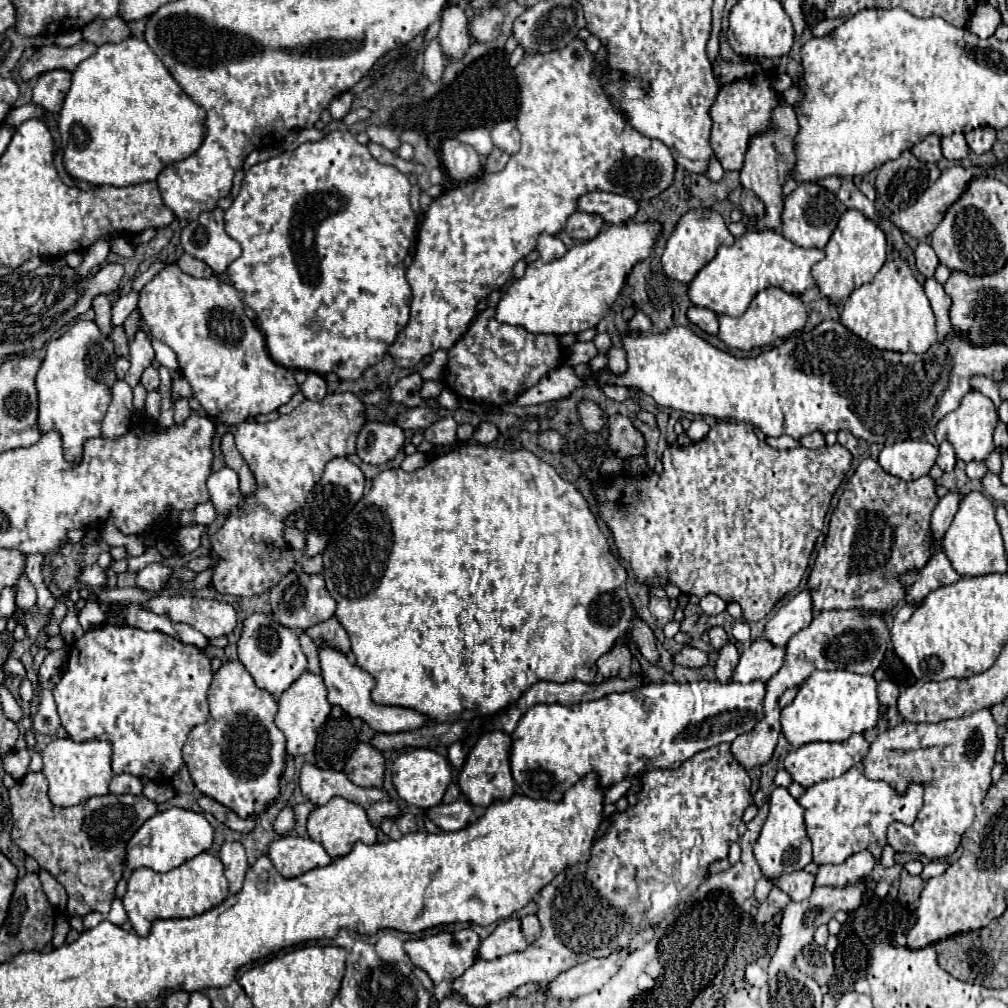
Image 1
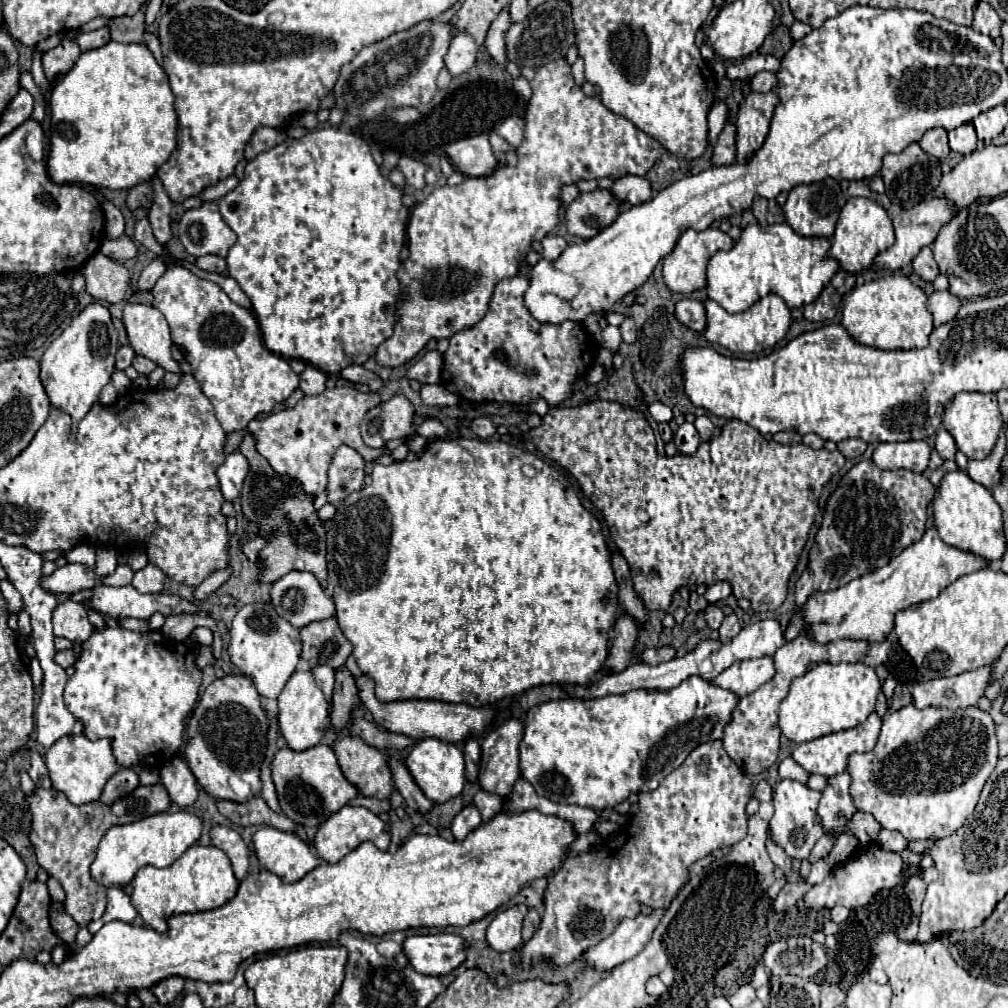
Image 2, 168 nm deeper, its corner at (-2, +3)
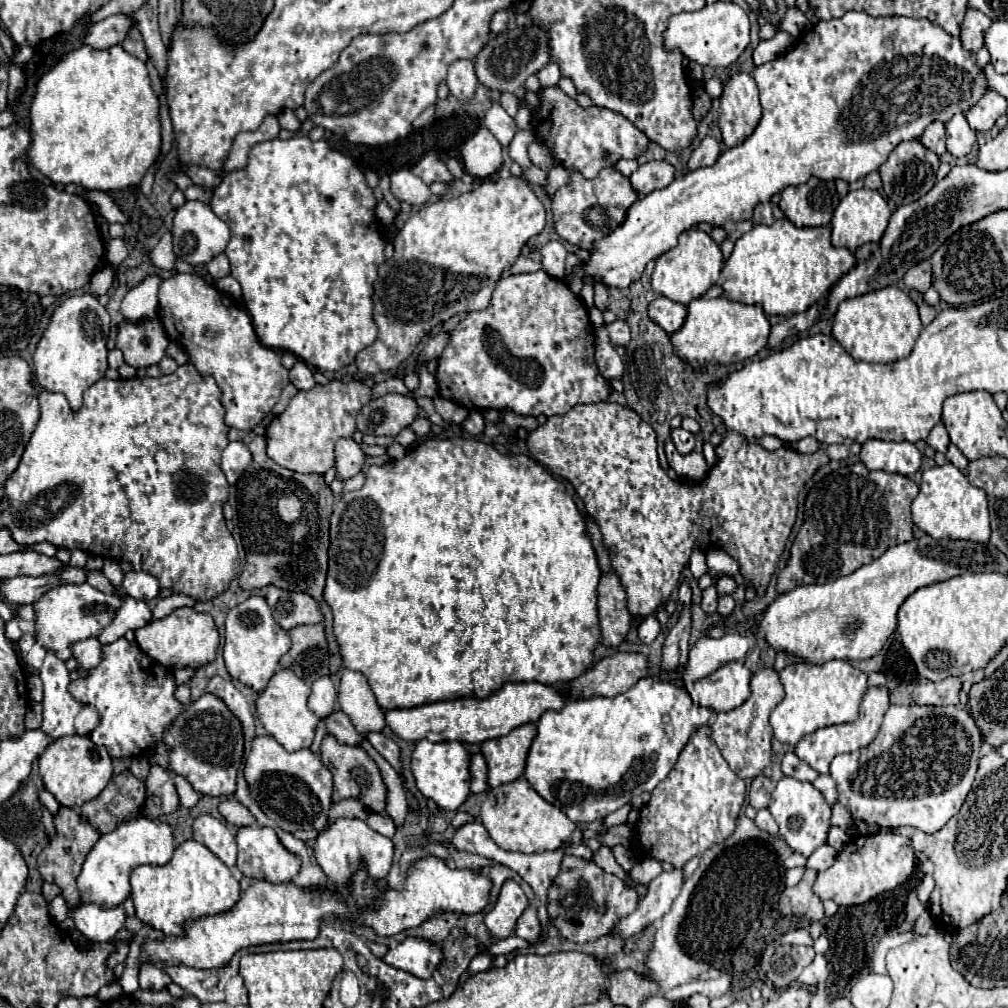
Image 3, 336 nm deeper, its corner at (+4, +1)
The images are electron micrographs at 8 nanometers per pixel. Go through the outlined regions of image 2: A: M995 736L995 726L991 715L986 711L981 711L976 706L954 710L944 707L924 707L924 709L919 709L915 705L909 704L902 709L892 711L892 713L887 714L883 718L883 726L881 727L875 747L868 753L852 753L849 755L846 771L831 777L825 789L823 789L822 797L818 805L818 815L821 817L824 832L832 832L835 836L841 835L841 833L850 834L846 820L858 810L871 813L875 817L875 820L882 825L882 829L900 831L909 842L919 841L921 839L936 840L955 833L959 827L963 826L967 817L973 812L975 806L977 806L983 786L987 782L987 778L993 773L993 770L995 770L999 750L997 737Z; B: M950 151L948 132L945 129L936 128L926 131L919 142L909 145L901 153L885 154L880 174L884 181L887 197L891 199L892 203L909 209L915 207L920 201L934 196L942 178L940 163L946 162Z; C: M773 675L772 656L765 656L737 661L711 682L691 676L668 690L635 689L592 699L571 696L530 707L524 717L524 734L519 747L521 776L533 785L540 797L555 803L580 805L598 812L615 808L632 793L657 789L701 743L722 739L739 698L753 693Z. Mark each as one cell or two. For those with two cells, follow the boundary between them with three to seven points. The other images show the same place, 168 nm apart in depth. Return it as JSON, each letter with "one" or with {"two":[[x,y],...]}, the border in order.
{"A":{"two":[[846,769],[846,773],[850,777],[848,793],[857,809]]},"B":{"two":[[918,142],[926,152],[932,154],[940,162]]},"C":{"two":[[710,683],[727,688],[739,697]]}}

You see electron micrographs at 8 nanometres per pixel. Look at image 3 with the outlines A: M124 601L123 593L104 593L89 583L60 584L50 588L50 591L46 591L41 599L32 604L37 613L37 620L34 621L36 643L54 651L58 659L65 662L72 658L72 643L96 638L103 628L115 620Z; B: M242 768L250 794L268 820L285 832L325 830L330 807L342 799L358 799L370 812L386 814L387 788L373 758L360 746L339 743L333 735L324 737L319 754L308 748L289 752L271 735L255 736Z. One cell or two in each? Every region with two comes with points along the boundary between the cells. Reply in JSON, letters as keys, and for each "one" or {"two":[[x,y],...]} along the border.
{"A":"one","B":{"two":[[319,753],[321,761],[330,770],[332,775],[333,789],[331,798],[334,801]]}}

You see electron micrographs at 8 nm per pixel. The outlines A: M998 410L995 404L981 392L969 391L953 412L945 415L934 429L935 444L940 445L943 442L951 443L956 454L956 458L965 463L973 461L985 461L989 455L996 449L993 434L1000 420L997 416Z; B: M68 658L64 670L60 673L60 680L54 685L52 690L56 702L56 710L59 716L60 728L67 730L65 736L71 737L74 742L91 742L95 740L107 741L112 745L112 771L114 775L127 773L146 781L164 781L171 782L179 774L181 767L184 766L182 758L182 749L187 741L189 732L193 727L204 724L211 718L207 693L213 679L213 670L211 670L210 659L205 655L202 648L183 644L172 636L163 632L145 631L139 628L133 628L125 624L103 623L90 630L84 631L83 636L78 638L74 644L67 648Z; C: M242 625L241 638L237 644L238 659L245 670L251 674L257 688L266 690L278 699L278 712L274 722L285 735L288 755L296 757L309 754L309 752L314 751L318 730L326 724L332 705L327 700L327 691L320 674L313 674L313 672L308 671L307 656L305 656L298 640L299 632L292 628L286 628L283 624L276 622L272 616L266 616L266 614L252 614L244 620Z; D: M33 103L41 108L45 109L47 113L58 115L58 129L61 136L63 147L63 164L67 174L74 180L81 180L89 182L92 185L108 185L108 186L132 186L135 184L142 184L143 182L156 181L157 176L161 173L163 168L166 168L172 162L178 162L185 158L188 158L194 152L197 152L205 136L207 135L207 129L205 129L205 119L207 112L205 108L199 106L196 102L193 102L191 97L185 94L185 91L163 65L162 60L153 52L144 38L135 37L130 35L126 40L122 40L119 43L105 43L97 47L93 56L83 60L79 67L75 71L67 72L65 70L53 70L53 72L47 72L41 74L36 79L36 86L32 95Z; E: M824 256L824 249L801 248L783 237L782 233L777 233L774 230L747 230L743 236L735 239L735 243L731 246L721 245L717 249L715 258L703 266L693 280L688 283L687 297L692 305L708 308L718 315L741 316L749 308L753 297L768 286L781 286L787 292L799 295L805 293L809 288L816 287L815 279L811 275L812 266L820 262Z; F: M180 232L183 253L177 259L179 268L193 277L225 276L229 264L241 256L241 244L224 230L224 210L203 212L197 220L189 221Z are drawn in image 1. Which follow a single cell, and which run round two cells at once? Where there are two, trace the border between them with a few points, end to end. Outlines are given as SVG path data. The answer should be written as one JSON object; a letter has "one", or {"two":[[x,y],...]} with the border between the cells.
{"A":"one","B":"one","C":{"two":[[307,671],[304,671],[277,698]]},"D":{"two":[[72,73],[70,86],[64,96],[58,114]]},"E":"one","F":{"two":[[183,252],[200,259],[214,274]]}}

